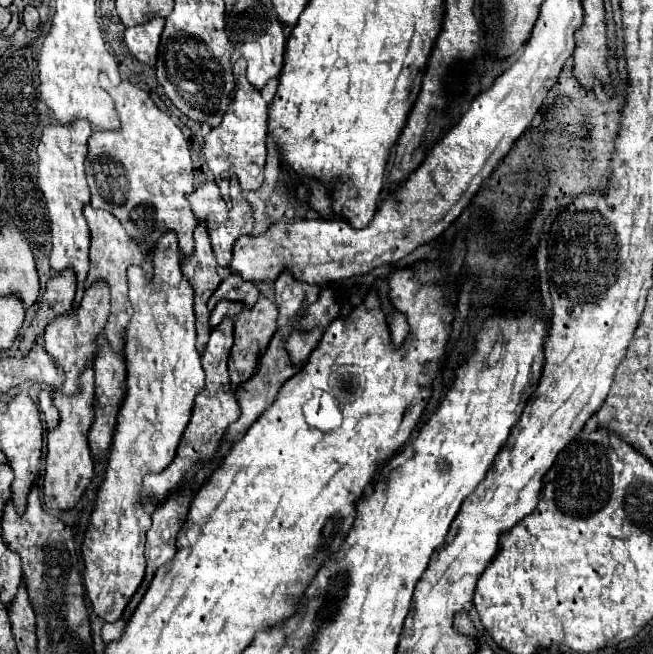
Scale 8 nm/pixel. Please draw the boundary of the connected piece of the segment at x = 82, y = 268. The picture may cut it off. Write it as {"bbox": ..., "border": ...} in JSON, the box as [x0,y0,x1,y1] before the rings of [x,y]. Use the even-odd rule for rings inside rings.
{"bbox":[38,120,92,310],"border":[[[74,120],[70,126],[58,126],[52,122],[44,128],[44,134],[38,144],[38,186],[44,194],[48,216],[50,216],[50,234],[52,234],[52,252],[50,266],[52,272],[74,270],[76,274],[76,300],[74,310],[80,306],[84,296],[84,280],[88,276],[88,246],[90,230],[84,220],[82,208],[90,204],[90,186],[84,174],[84,160],[88,156],[88,138],[92,126],[86,120]]]}

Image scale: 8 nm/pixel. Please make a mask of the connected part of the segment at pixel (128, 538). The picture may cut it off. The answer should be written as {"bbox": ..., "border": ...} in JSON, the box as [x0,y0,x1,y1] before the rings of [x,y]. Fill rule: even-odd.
{"bbox":[82,232,204,622],"border":[[[166,232],[158,240],[152,262],[152,280],[146,280],[144,270],[138,266],[130,266],[128,270],[134,314],[126,330],[126,362],[122,354],[116,354],[110,348],[106,338],[98,340],[100,350],[94,362],[96,418],[88,432],[88,442],[92,456],[98,462],[104,462],[108,452],[110,458],[106,476],[98,486],[96,506],[84,532],[82,560],[86,596],[92,604],[92,612],[104,622],[116,622],[122,616],[144,578],[144,534],[150,528],[152,518],[144,512],[140,502],[142,478],[150,472],[162,472],[172,462],[180,438],[190,422],[196,394],[204,388],[204,370],[196,350],[196,318],[192,310],[194,290],[188,286],[186,278],[182,278],[178,240],[174,232]],[[124,394],[126,398],[122,404]]]}

